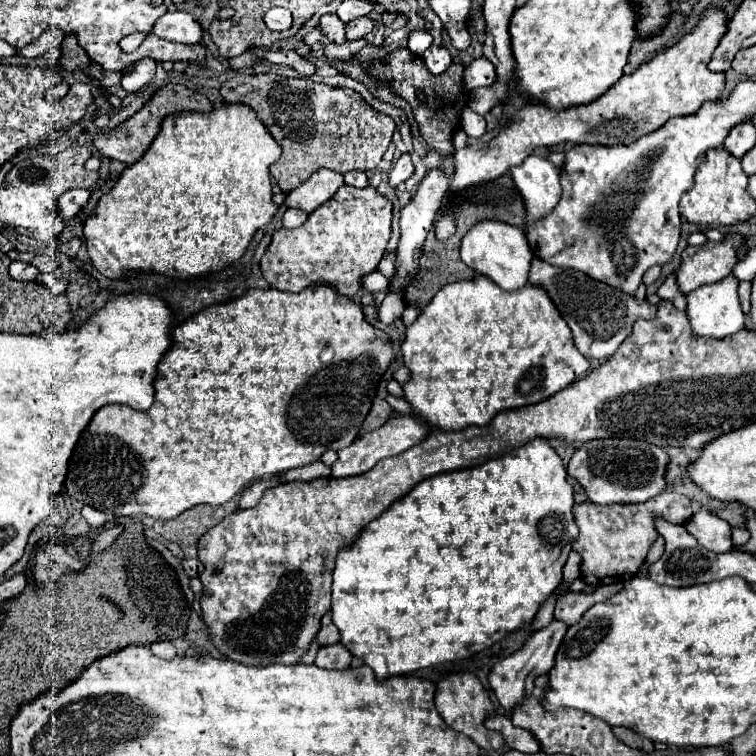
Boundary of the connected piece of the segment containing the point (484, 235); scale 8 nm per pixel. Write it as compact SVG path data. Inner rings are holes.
M487 220L475 224L461 240L461 260L475 272L489 276L503 290L517 290L529 282L529 270L533 260L533 250L527 244L525 232L507 222Z

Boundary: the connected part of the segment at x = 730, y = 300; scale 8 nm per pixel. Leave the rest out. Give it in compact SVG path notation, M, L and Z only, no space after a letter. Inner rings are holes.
M731 274L715 284L705 284L699 290L693 290L691 294L687 294L687 314L689 314L691 328L697 336L725 338L745 328L745 314L741 310L737 288L739 288L739 280L733 278Z

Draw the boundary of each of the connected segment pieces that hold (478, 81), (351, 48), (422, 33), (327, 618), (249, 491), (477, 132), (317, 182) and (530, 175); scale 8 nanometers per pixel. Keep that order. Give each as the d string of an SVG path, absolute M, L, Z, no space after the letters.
M477 58L463 70L463 88L467 94L471 94L479 86L491 86L491 62L487 58Z
M365 39L350 41L343 44L329 43L324 48L324 57L327 61L349 60L353 54L357 54L367 44Z
M411 30L407 36L407 48L411 54L421 56L433 44L433 36L427 30Z
M329 610L329 612L323 616L323 620L321 620L321 630L319 630L319 634L317 634L317 642L319 642L321 646L325 646L325 644L335 644L339 638L341 638L339 628L333 624L333 620L331 620L331 610Z
M269 478L269 480L259 480L259 482L253 482L251 486L245 488L245 492L241 494L241 500L239 500L239 508L241 510L249 510L253 506L257 506L257 502L261 500L263 492L269 490L269 488L275 488L279 486L279 478Z
M468 105L464 107L461 113L461 128L467 136L472 138L482 136L486 132L486 125L484 117L473 112Z
M319 170L301 186L288 194L284 205L287 208L299 208L307 214L321 206L339 186L343 184L343 176L331 170Z
M529 156L521 166L511 168L511 176L527 202L527 222L549 214L561 198L559 170L547 158Z

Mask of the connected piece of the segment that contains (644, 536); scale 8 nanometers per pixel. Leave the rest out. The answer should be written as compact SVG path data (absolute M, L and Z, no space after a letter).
M665 490L645 504L577 504L575 522L579 536L573 542L573 550L581 556L581 578L591 586L627 582L635 578L645 562L647 550L657 538L653 516L661 516L672 524L683 525L685 520L693 516L693 508L687 496L670 490Z

